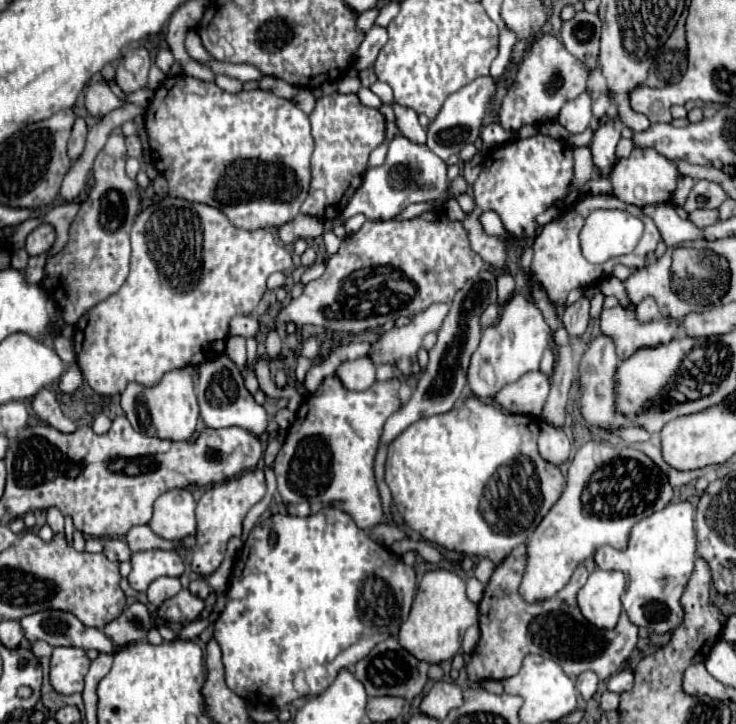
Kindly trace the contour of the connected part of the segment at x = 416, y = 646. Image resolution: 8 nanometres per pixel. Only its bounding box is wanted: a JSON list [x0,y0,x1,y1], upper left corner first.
[399,570,477,664]

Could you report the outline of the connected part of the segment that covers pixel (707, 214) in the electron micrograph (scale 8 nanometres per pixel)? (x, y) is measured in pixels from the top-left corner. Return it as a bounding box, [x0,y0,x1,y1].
[689,210,717,228]

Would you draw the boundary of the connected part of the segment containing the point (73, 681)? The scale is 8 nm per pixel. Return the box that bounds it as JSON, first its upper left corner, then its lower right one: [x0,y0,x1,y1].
[51,648,89,694]

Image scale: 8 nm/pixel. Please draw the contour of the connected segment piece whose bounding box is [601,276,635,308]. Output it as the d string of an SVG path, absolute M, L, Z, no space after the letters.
M615 276L607 278L607 280L601 284L601 292L603 292L605 296L615 296L623 308L635 308L633 302L629 300L629 294L625 292L623 282L621 282L619 278L615 278Z

